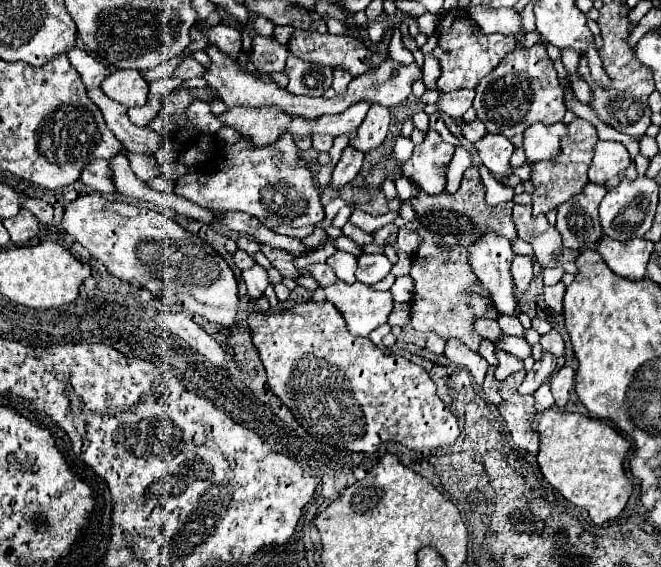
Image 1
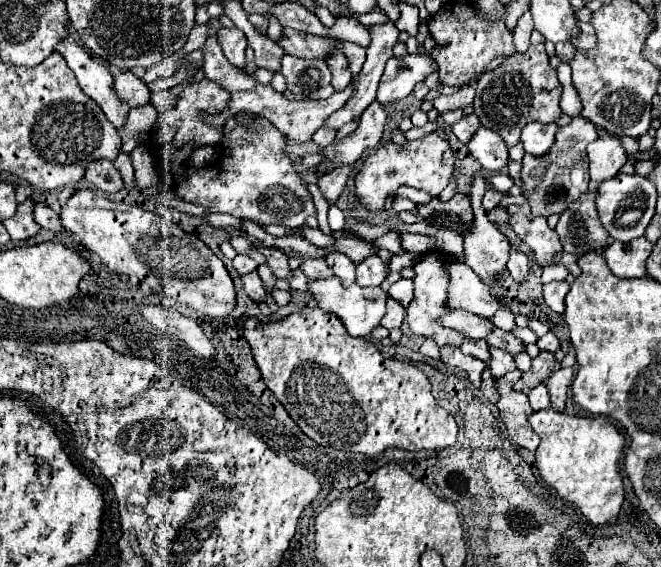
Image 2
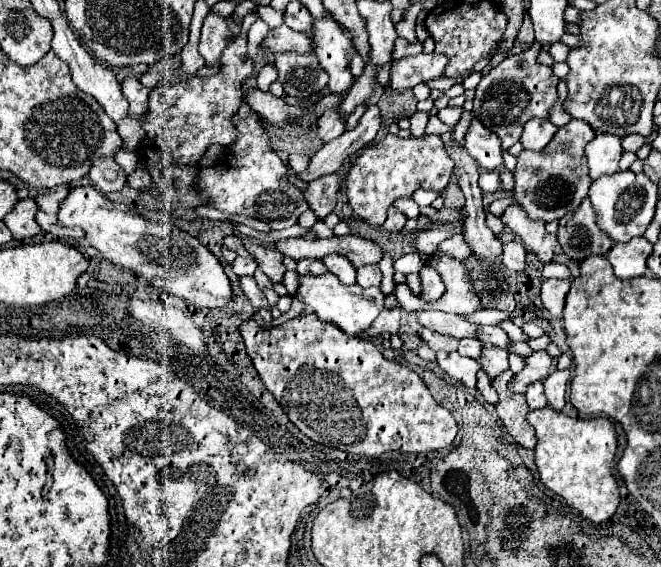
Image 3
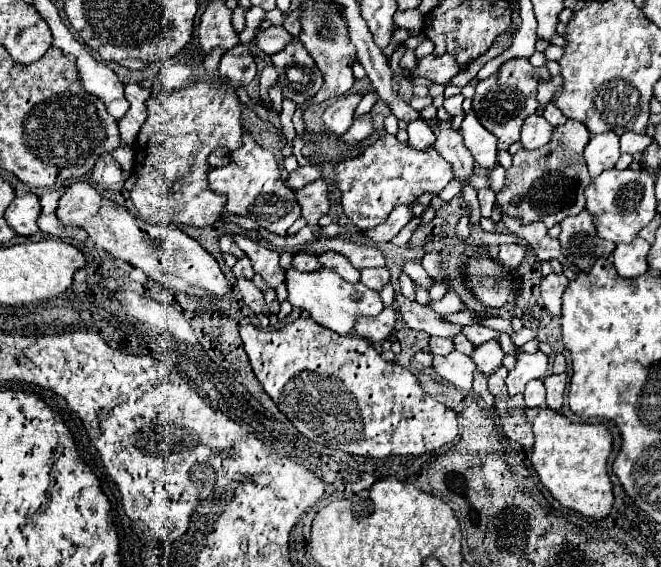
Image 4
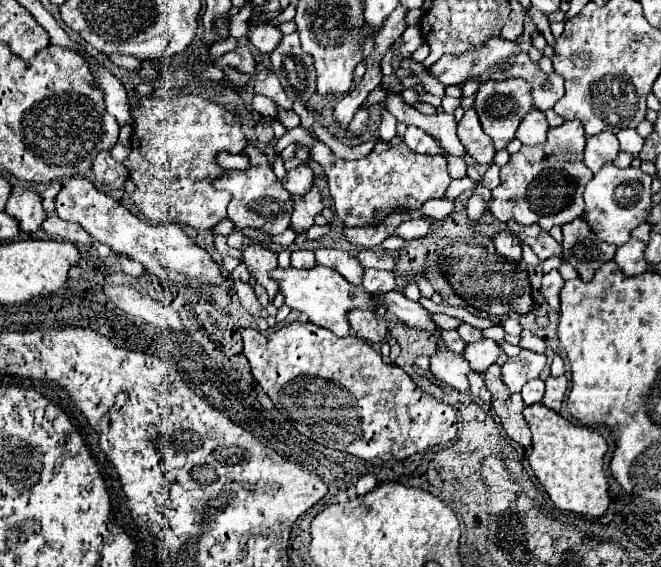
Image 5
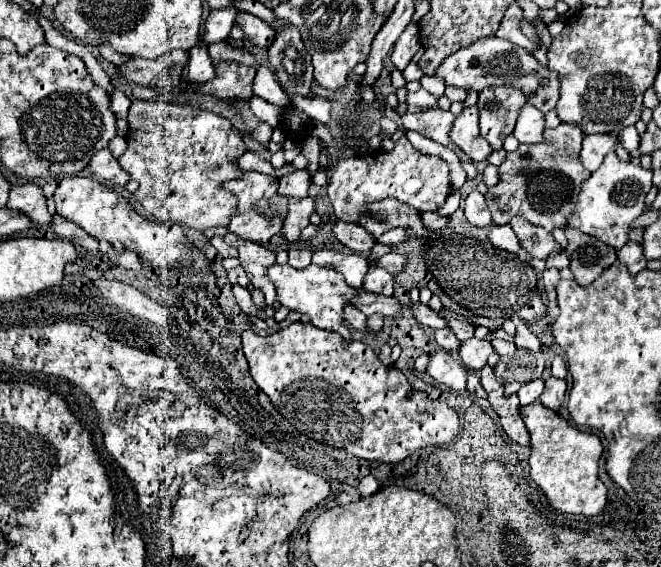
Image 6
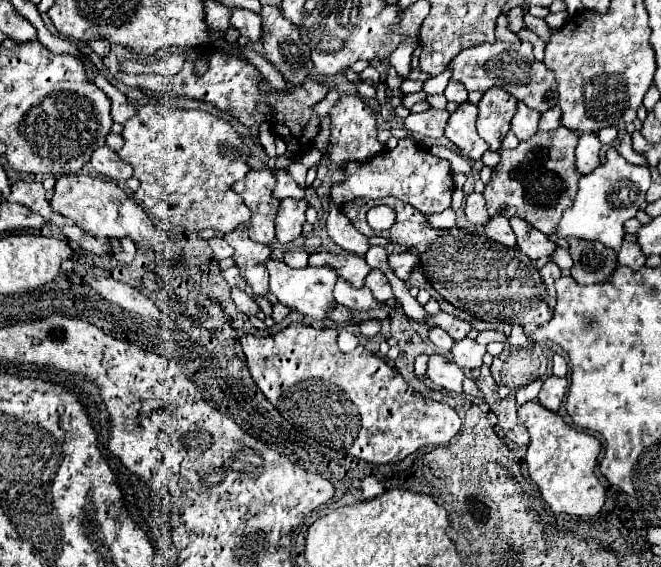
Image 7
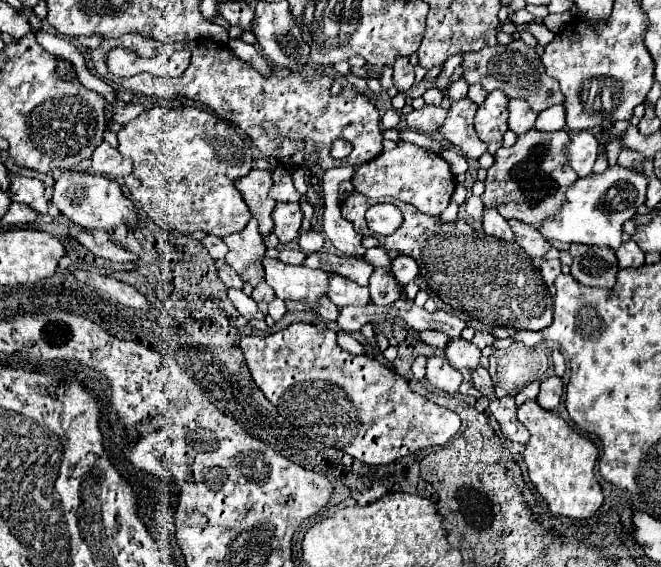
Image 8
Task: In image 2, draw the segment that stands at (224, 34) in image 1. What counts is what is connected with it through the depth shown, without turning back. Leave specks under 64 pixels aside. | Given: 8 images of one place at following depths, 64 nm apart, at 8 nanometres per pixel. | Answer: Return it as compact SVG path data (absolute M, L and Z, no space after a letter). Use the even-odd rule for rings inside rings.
M222 28L218 32L218 40L220 40L220 46L228 58L228 62L232 62L236 68L244 70L246 68L246 46L248 46L248 40L246 40L246 34L238 28Z

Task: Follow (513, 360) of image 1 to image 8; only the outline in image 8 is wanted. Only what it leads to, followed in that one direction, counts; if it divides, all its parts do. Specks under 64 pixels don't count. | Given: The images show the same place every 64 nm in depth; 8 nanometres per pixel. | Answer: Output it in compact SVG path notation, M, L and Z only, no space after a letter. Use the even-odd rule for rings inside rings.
M452 338L452 340L448 340L448 344L444 348L444 356L458 370L464 370L464 368L474 370L480 360L480 350L472 342L466 342L462 338Z

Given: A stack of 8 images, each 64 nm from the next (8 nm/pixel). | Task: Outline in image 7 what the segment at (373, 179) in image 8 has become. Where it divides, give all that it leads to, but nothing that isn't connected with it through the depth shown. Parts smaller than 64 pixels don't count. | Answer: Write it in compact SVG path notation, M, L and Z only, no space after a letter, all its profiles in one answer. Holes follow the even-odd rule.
M404 138L398 142L394 150L384 150L368 162L348 162L344 166L346 178L344 182L332 186L330 198L336 206L342 206L356 198L384 198L396 196L398 200L412 204L422 214L438 214L450 206L450 198L454 192L450 164L428 150L420 148L414 140Z

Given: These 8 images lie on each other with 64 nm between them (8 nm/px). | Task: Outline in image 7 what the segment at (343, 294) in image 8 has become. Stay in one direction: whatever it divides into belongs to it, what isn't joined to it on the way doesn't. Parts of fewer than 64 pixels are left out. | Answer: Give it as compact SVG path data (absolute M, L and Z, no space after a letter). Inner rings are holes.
M342 278L336 280L334 300L336 300L336 304L342 304L346 308L356 308L356 310L374 310L374 308L382 306L374 300L372 292L366 286L354 288L350 282L344 282Z

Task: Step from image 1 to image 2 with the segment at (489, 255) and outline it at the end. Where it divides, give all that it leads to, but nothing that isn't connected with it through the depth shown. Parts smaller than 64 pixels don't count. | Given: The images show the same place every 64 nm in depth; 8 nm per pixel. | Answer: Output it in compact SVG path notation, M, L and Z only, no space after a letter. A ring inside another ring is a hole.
M474 176L468 198L470 198L470 206L474 212L474 224L472 228L464 234L464 252L466 252L466 264L482 278L484 284L494 284L498 274L506 272L506 260L508 260L508 238L504 234L500 234L494 224L488 220L486 210L482 208L482 196L484 196L484 180L482 176Z

